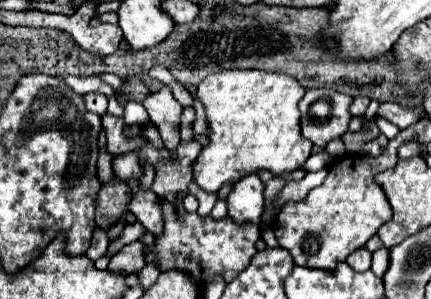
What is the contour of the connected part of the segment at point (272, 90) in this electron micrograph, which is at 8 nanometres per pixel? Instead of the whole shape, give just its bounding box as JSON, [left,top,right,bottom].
[194,70,312,192]

